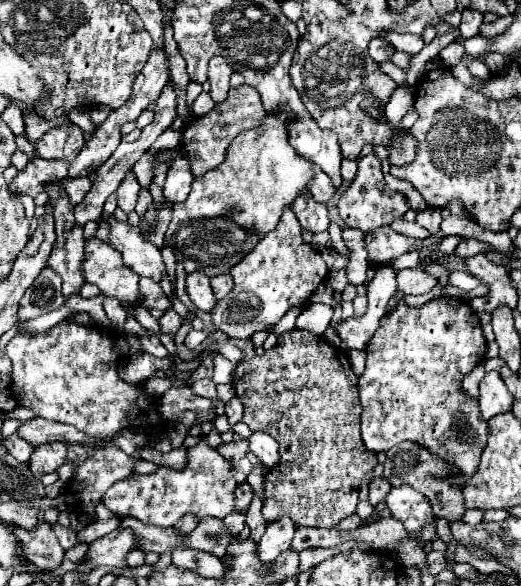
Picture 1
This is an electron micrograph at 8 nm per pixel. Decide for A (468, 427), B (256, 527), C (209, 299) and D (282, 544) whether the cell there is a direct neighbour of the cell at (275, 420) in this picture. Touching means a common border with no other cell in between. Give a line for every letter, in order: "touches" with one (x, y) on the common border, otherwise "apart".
A: touches (359, 419)
B: touches (261, 511)
C: apart
D: touches (284, 516)

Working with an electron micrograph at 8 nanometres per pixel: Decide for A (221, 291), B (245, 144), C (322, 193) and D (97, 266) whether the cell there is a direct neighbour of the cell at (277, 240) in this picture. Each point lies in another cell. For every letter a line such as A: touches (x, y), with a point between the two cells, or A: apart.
A: touches (231, 289)
B: touches (261, 239)
C: apart
D: apart

